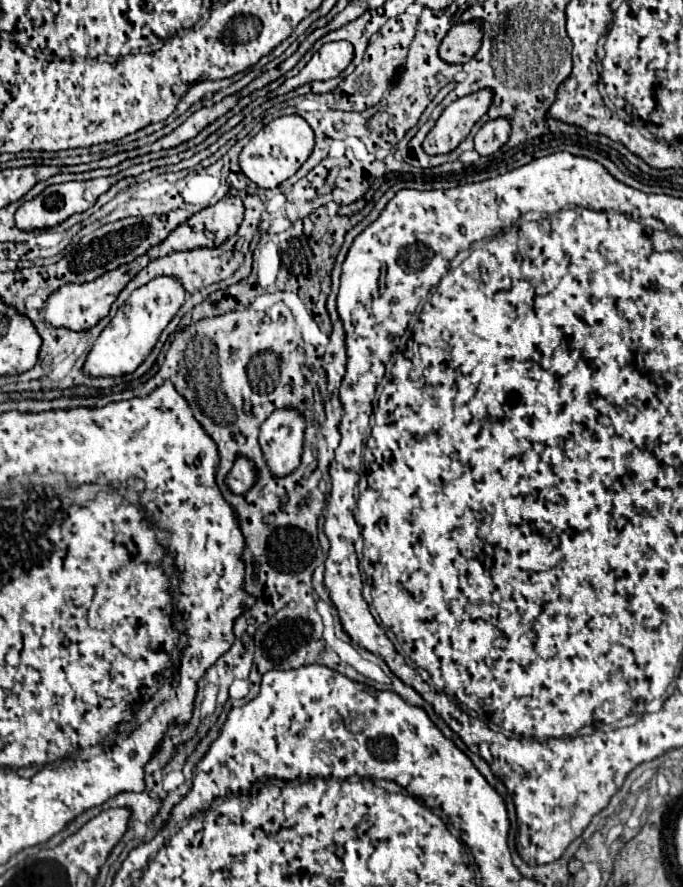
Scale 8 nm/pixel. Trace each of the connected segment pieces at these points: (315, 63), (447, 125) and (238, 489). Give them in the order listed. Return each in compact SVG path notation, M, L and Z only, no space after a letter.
M345 40L339 42L329 42L323 44L321 50L317 50L313 54L313 58L307 62L307 66L293 78L287 78L275 92L273 96L279 94L287 94L307 82L315 82L315 80L329 80L339 76L353 60L353 46Z
M483 88L477 92L471 92L455 102L449 104L449 108L439 116L433 130L427 134L423 148L427 154L447 154L455 150L465 136L471 132L475 122L487 114L489 106L493 102L493 90Z
M245 456L237 458L227 476L229 488L235 494L243 494L243 492L249 492L249 488L253 488L255 482L257 482L257 472L253 472L253 464L249 464L249 460L245 460Z

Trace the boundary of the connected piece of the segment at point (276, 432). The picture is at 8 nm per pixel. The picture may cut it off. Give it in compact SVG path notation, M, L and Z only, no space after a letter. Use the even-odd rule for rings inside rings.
M297 408L275 410L261 426L261 448L267 466L275 476L291 474L303 452L305 438L305 418Z

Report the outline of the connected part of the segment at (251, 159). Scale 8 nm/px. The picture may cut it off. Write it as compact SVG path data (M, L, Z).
M299 114L275 118L271 124L261 128L251 138L251 142L241 150L239 166L241 166L243 174L249 180L253 180L257 186L275 188L283 180L291 178L303 166L303 162L309 158L309 154L313 150L313 144L315 144L313 138L315 138L315 134L313 134L311 126Z

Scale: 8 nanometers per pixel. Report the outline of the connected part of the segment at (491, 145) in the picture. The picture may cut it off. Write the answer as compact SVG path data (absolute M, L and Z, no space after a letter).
M497 118L481 126L475 134L475 150L481 156L491 156L508 141L511 126L506 118Z

